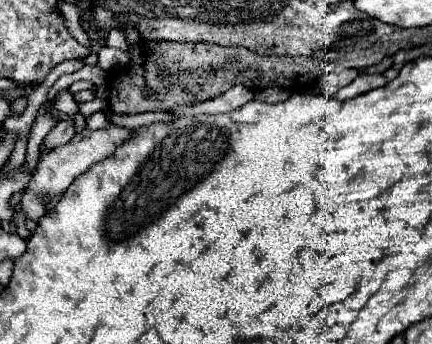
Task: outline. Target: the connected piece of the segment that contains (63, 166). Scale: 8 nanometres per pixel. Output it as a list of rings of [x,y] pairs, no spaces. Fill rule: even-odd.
[[[109,124],[107,128],[95,130],[95,132],[85,128],[73,138],[73,142],[67,142],[65,146],[59,146],[59,148],[53,148],[51,152],[47,152],[47,154],[41,154],[37,170],[33,174],[33,180],[27,186],[27,190],[23,194],[23,200],[21,200],[21,206],[27,214],[27,218],[33,220],[33,222],[39,222],[41,216],[45,214],[47,194],[49,194],[49,200],[57,194],[63,194],[77,176],[87,172],[95,162],[101,162],[103,158],[109,158],[115,152],[117,146],[131,140],[135,136],[133,132],[135,130],[127,130],[127,128],[121,128],[121,126],[115,126],[115,124]]]

